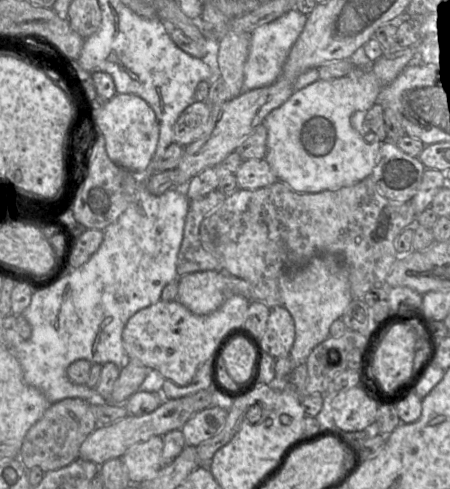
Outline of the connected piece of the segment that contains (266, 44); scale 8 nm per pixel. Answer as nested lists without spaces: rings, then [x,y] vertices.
[[[292,9],[276,20],[258,27],[250,34],[250,47],[244,66],[242,92],[273,84],[281,75],[291,48],[303,31],[307,15]]]

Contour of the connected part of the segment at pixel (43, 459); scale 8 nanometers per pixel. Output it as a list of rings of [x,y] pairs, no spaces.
[[[67,398],[50,404],[42,417],[25,435],[18,458],[26,470],[38,467],[47,473],[65,467],[79,457],[82,442],[96,426],[90,401]]]

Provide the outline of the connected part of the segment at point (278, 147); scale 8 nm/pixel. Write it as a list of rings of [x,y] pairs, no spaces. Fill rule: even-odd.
[[[418,43],[383,54],[367,69],[356,69],[337,79],[318,79],[303,89],[294,91],[284,104],[271,111],[263,121],[267,130],[265,160],[274,171],[277,180],[287,183],[298,193],[318,193],[325,190],[336,191],[370,177],[382,143],[378,140],[365,140],[367,133],[363,130],[364,117],[377,103],[380,91],[409,65],[423,65]]]

